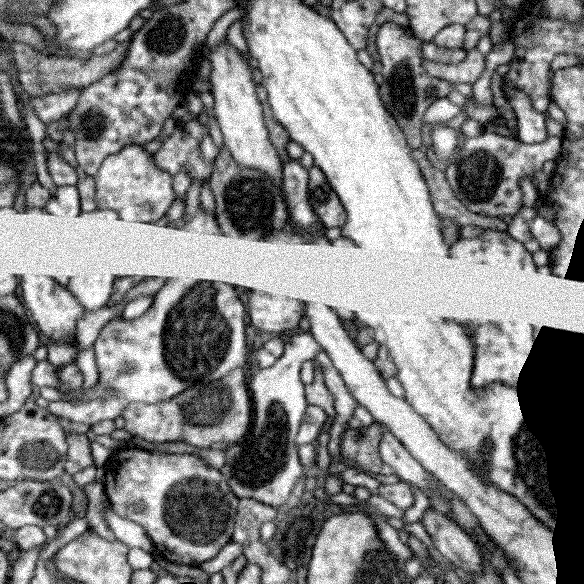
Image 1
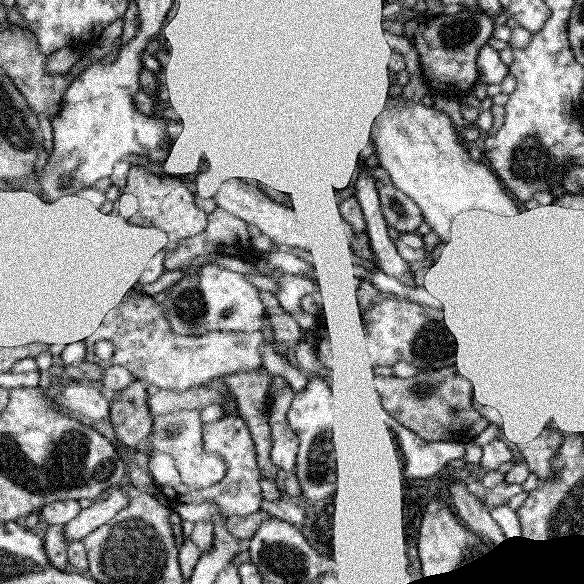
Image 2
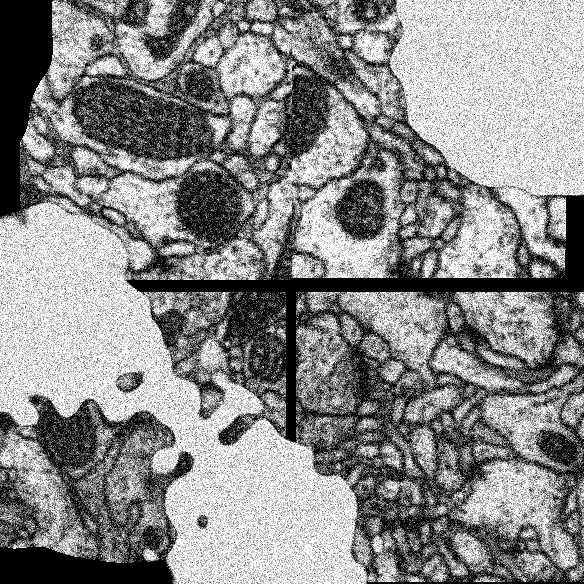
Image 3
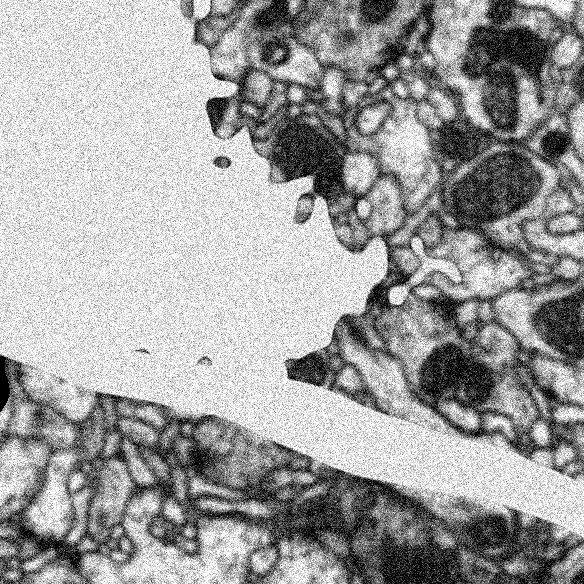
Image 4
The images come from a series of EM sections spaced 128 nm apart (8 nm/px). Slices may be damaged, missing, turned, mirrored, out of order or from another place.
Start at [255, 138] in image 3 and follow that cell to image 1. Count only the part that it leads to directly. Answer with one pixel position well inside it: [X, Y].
[94, 286]

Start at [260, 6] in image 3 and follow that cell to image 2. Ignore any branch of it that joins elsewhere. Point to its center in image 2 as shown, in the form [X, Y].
[85, 372]

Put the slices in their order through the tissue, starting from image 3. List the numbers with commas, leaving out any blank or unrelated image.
3, 4, 2, 1

